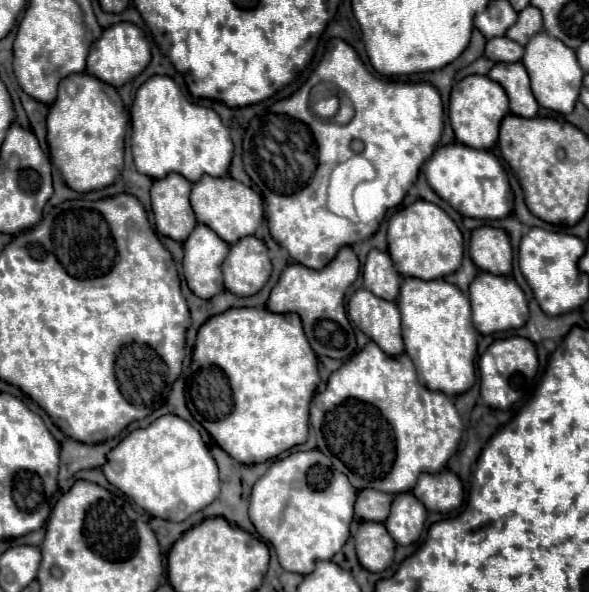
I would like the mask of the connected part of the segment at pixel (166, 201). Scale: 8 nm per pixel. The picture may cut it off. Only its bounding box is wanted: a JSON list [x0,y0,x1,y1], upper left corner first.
[150,172,196,242]

